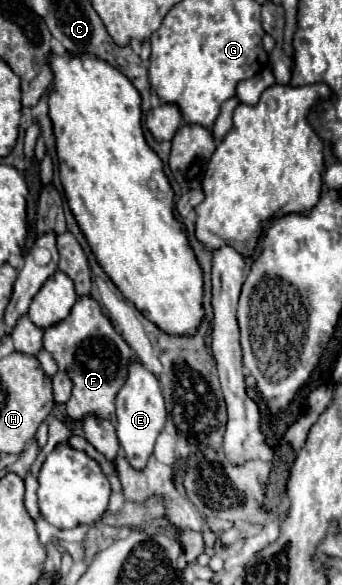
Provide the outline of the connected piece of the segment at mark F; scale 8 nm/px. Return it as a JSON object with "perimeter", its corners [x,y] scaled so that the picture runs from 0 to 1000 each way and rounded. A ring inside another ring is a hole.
{"perimeter":[[[234,506],[211,537],[129,568],[129,598],[158,609],[170,632],[211,650],[211,677],[193,687],[199,715],[240,721],[251,711],[281,711],[339,721],[333,684],[374,646],[386,595],[339,568],[298,523],[269,506]]]}

